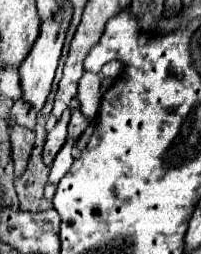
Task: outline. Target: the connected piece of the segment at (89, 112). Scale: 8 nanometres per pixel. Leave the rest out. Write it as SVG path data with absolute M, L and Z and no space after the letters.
M85 73L79 81L77 99L79 99L81 111L87 119L93 119L99 111L99 105L101 105L99 87L101 87L101 75L97 75L97 73Z

